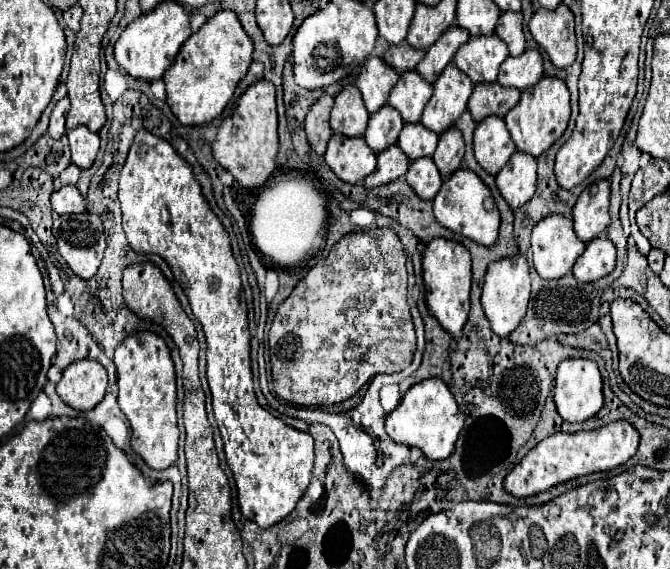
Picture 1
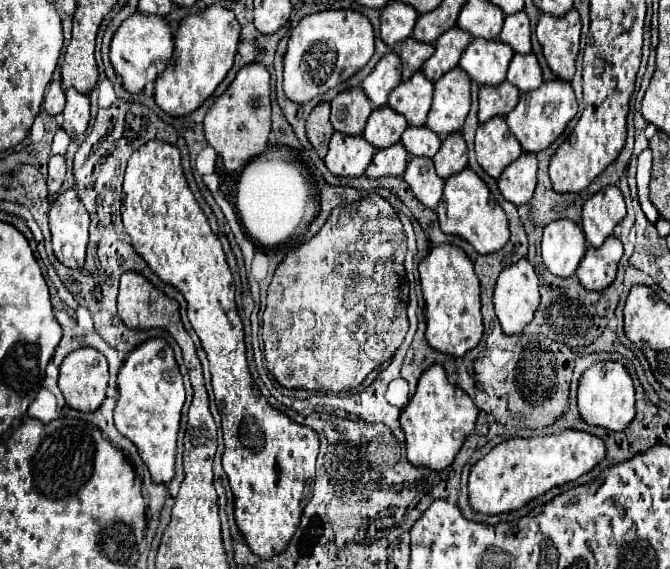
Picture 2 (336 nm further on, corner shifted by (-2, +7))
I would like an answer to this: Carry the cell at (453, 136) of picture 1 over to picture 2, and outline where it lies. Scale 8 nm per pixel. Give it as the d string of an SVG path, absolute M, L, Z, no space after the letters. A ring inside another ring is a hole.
M462 133L448 135L442 141L442 149L434 155L434 167L438 177L448 179L450 175L462 171L468 165L468 155L466 155L466 143Z

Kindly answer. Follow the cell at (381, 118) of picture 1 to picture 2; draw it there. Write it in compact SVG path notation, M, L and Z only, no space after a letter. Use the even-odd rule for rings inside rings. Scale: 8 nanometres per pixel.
M384 105L370 113L362 135L376 149L384 149L398 143L406 127L408 127L406 119L400 113L394 113L388 105Z

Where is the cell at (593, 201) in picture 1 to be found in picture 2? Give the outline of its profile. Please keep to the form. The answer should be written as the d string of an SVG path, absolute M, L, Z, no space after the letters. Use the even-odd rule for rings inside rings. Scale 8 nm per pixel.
M608 185L606 189L600 189L584 203L580 225L588 243L592 247L600 247L624 217L626 217L624 197L616 185Z

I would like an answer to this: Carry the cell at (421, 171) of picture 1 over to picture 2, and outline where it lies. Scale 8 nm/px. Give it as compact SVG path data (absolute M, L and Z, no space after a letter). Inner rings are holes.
M412 157L404 171L404 181L410 185L414 197L430 209L442 199L444 181L436 175L432 159L428 157Z

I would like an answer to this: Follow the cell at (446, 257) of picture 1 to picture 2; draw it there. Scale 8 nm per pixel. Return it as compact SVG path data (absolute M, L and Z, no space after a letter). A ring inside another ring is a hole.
M436 245L430 249L428 257L420 261L420 285L426 299L426 341L436 351L462 357L478 345L482 339L482 313L480 313L480 283L468 255L454 245Z

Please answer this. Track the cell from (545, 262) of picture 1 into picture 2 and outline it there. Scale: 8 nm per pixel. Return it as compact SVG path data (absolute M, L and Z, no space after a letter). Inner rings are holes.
M560 219L546 225L542 235L542 261L558 277L570 277L586 253L586 239L578 223Z

